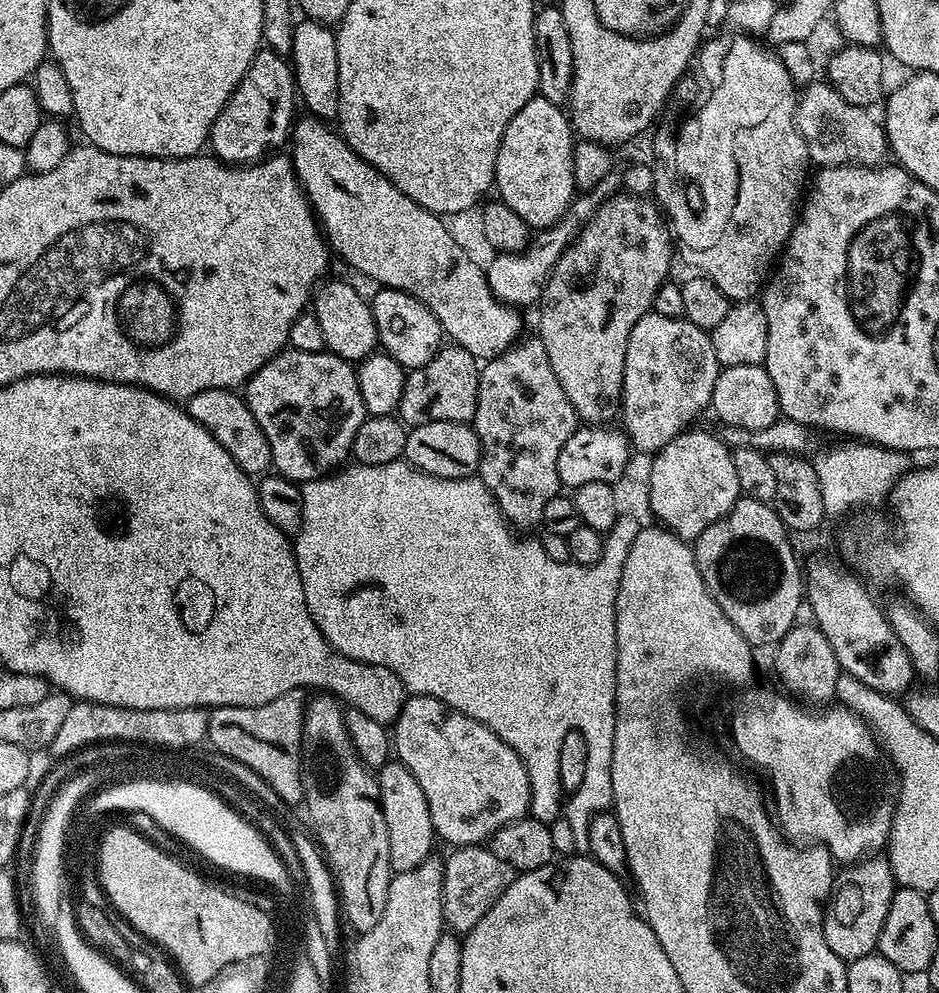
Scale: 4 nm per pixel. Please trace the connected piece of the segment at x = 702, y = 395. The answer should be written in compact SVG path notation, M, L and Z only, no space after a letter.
M654 310L638 318L634 330L630 330L630 342L626 346L622 393L622 428L634 441L635 447L647 454L655 454L689 426L695 425L692 423L696 415L712 403L714 382L721 367L714 354L711 335L705 329L694 326L686 319L663 316Z

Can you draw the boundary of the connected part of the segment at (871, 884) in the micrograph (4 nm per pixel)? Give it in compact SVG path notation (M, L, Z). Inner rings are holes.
M880 854L869 855L845 868L848 869L834 880L834 891L824 914L824 933L830 950L834 950L841 960L851 962L877 951L882 922L886 922L898 885L892 863Z

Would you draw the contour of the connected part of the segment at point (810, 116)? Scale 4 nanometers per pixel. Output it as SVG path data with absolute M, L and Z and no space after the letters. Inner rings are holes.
M815 80L807 85L797 99L796 125L804 141L807 142L809 159L819 167L832 167L834 165L862 164L865 167L879 165L887 155L887 135L881 121L870 114L868 108L854 106L846 102L835 87L827 81Z

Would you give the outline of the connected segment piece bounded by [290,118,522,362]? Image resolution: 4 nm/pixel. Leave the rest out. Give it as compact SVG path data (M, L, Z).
M297 119L290 133L290 145L292 144L292 152L290 151L290 159L292 167L296 169L296 178L300 181L304 195L308 198L308 203L312 205L313 213L318 217L318 223L324 233L325 240L328 241L328 247L333 253L336 252L353 268L356 272L361 272L368 280L373 280L376 286L380 288L393 288L394 290L402 290L406 294L410 294L414 298L418 298L423 304L438 318L438 322L444 327L444 335L455 347L470 350L470 354L476 356L477 361L487 362L501 356L503 352L507 352L513 344L521 339L520 333L520 316L521 314L515 307L505 304L493 294L488 285L488 277L483 267L479 268L474 261L468 257L468 252L452 237L452 232L447 228L445 221L437 216L435 212L426 210L422 206L418 206L418 202L414 202L410 198L406 198L406 194L402 194L402 190L398 190L391 182L386 179L378 170L374 170L374 166L370 166L348 143L339 131L332 132L327 123L317 122L315 119L308 120Z

